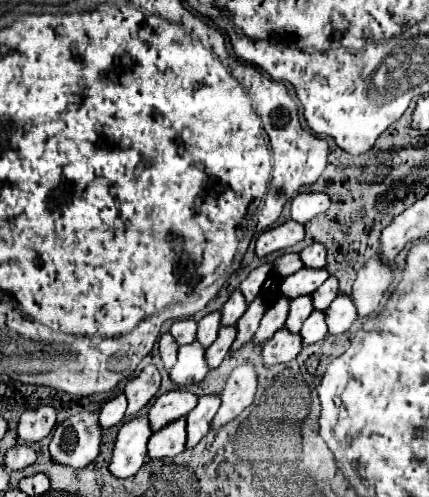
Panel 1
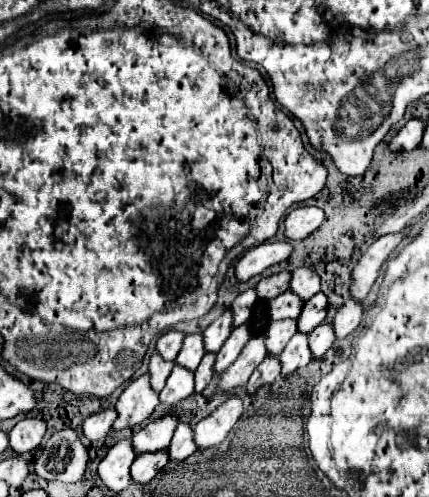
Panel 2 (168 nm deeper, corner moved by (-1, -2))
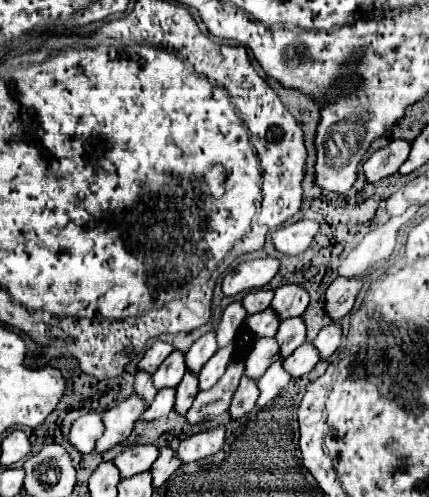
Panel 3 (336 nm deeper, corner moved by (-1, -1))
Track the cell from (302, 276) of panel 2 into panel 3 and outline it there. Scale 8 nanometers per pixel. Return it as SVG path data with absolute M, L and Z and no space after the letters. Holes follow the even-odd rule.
M283 285L283 287L275 289L275 297L269 307L273 307L277 317L281 317L281 321L285 321L289 317L299 317L307 309L307 305L309 305L309 295L303 287Z

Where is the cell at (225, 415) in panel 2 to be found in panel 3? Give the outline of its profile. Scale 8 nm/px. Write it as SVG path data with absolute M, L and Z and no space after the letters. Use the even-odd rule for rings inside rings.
M215 427L211 431L205 431L205 433L199 433L199 435L193 435L193 437L187 437L185 441L181 441L179 449L177 449L177 457L181 459L181 463L193 463L193 461L205 459L205 457L217 453L221 449L223 441L225 441L223 427Z

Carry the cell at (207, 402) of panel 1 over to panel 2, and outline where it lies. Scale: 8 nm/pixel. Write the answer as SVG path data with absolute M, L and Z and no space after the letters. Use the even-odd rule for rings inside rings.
M181 422L169 444L171 460L185 460L193 452L197 452L197 444L193 442L193 428L189 422Z

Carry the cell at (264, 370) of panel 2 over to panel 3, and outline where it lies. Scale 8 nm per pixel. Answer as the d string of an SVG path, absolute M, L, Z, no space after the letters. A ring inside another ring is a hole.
M243 377L239 381L239 387L231 399L231 407L229 407L229 417L235 421L235 419L241 419L245 417L247 413L253 411L255 407L255 401L259 397L259 389L257 389L257 383L253 379L247 379Z

